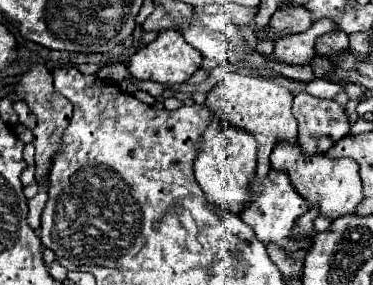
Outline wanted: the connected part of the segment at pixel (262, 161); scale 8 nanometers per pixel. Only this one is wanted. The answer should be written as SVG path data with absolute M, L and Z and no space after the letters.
M230 72L208 92L204 106L212 108L222 118L222 126L238 126L238 130L246 130L246 132L254 134L254 138L258 142L256 174L258 174L258 178L264 178L270 172L272 148L282 140L296 142L298 122L292 114L292 98L294 96L286 88L282 88L274 82Z

